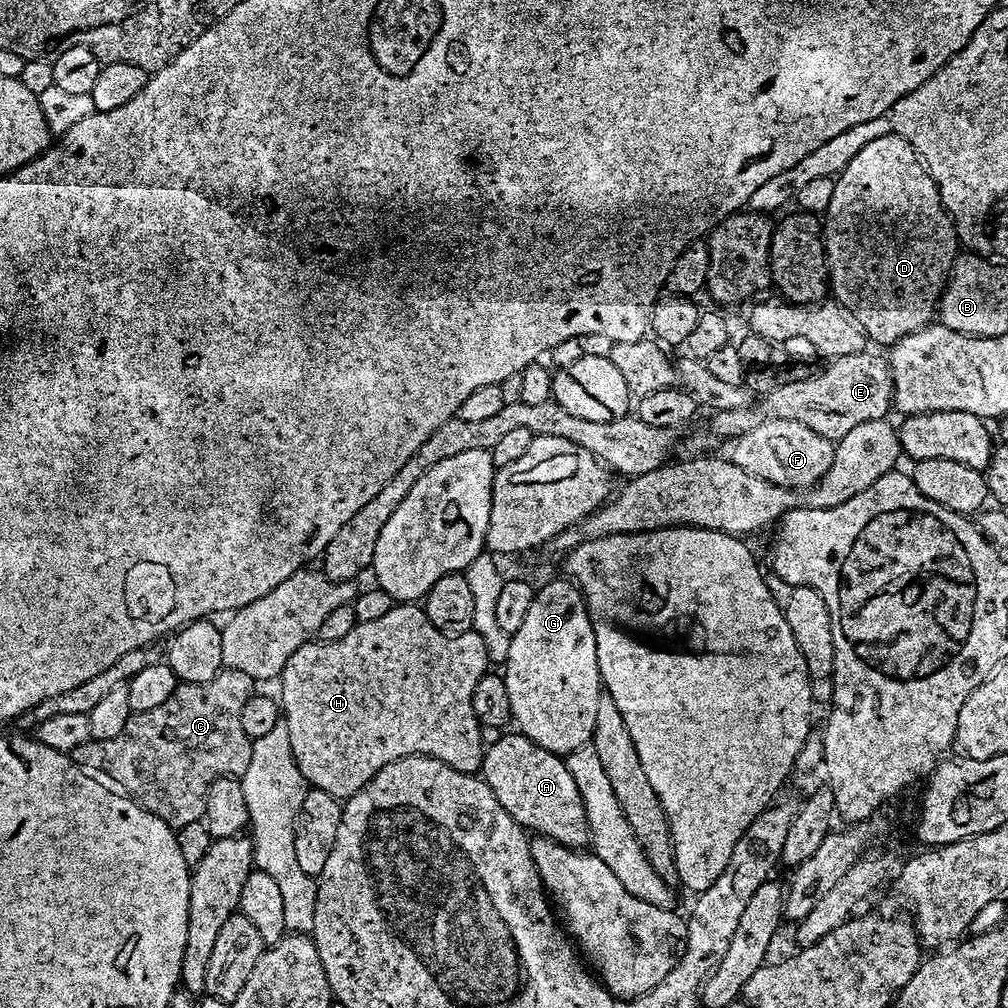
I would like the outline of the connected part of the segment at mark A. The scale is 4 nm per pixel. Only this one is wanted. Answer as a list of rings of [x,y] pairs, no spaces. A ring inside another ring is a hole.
[[[508,734],[497,735],[500,737],[489,748],[487,745],[482,756],[482,778],[490,786],[490,790],[494,790],[494,798],[498,798],[498,802],[514,818],[514,822],[518,822],[520,827],[529,833],[553,840],[567,848],[583,849],[587,839],[587,824],[580,795],[574,786],[574,780],[570,778],[570,770],[566,770],[563,759],[552,752],[542,750],[542,746],[538,746],[530,738],[519,734],[504,735]]]

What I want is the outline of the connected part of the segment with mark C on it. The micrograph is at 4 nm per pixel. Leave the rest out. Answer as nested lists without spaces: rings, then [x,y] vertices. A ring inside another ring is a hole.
[[[224,668],[214,678],[210,678],[210,682],[198,682],[197,684],[177,683],[174,694],[170,694],[170,698],[166,698],[166,702],[162,702],[162,706],[154,706],[154,710],[146,710],[145,712],[133,712],[128,718],[126,726],[122,726],[122,730],[115,738],[106,738],[105,740],[89,738],[85,744],[78,746],[71,752],[70,759],[73,764],[78,766],[78,770],[82,770],[82,774],[86,774],[86,778],[94,778],[94,782],[98,782],[98,786],[106,786],[106,790],[110,790],[110,794],[118,794],[135,800],[147,812],[162,818],[162,822],[166,822],[169,828],[178,830],[187,824],[195,824],[204,815],[204,798],[208,794],[209,786],[223,776],[242,778],[246,774],[246,766],[250,766],[252,741],[248,739],[248,735],[242,730],[240,714],[242,706],[246,706],[246,702],[253,694],[254,681],[246,674],[242,674],[242,670],[230,670],[229,668]]]

